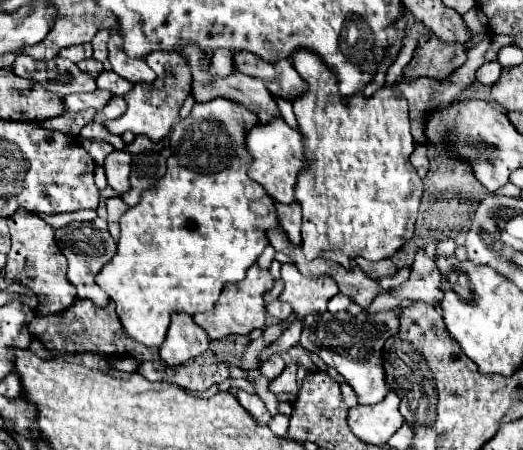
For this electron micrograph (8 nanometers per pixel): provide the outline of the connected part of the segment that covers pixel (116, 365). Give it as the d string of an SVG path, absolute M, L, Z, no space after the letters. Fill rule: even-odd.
M124 357L119 360L111 361L109 363L109 367L119 371L129 373L129 372L137 371L138 364L140 363L132 357Z

